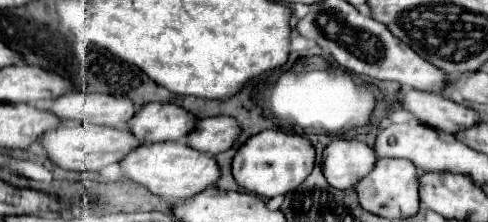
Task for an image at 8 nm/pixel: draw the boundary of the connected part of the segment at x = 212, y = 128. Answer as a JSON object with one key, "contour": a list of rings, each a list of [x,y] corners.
{"contour":[[[218,115],[218,117],[206,117],[198,119],[196,129],[186,137],[188,145],[202,151],[218,155],[222,151],[228,151],[240,135],[240,123],[234,117]]]}

